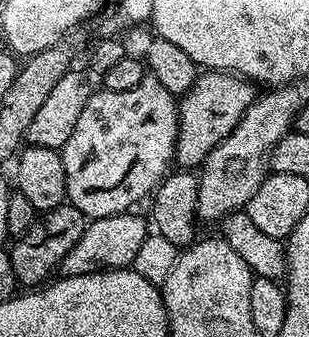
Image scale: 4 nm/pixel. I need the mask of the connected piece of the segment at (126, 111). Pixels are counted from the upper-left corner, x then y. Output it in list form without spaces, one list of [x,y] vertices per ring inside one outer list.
[[[150,74],[144,75],[133,90],[108,92],[92,91],[89,102],[85,102],[85,110],[81,110],[81,118],[69,142],[61,150],[65,162],[65,186],[67,200],[88,221],[103,219],[134,209],[138,200],[146,201],[159,187],[164,176],[168,175],[175,155],[175,141],[179,139],[179,105],[176,97],[165,90],[161,82]]]

